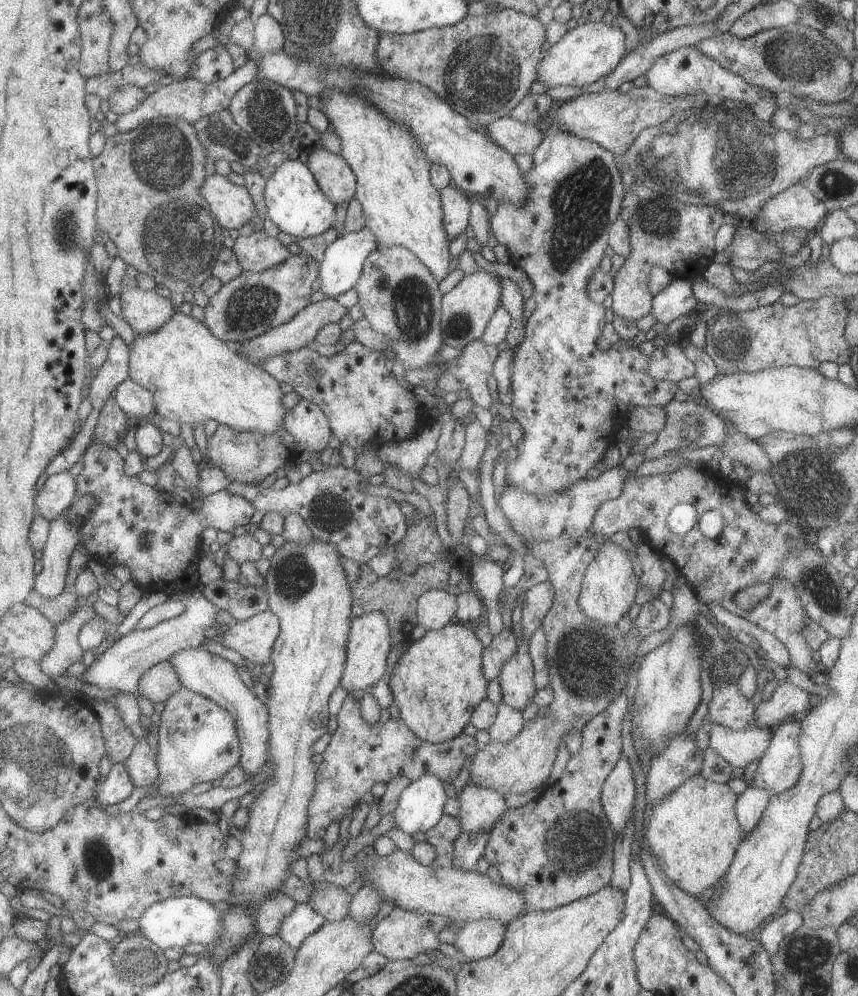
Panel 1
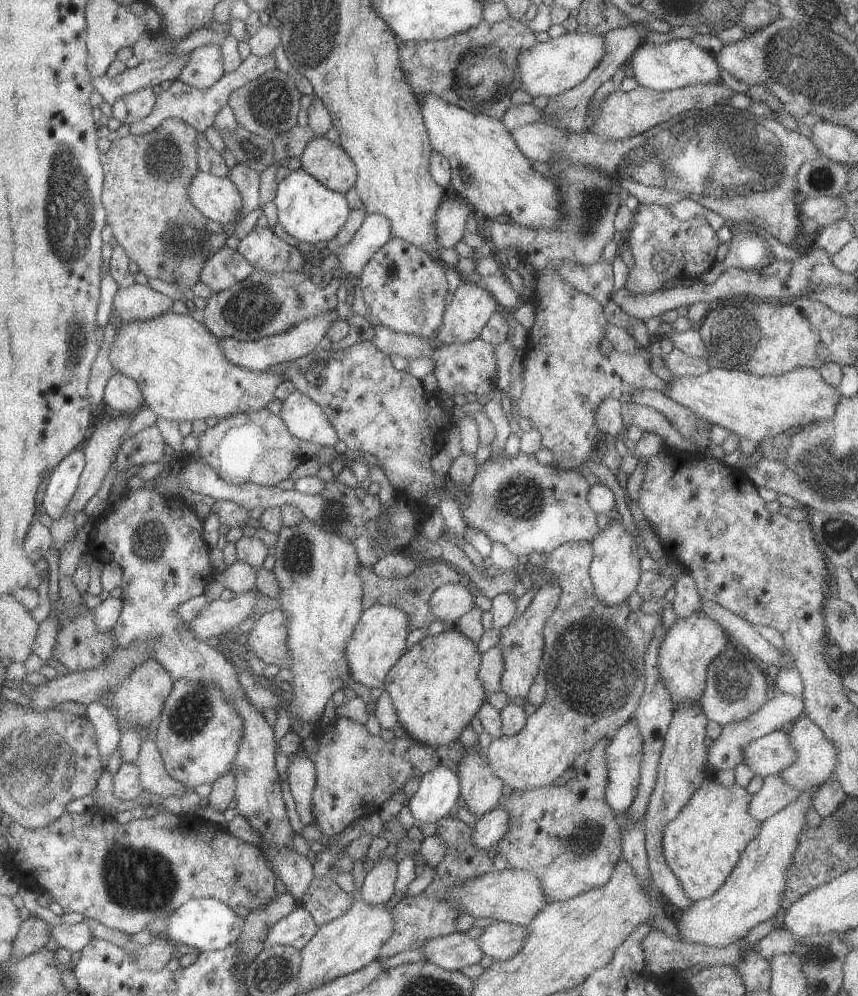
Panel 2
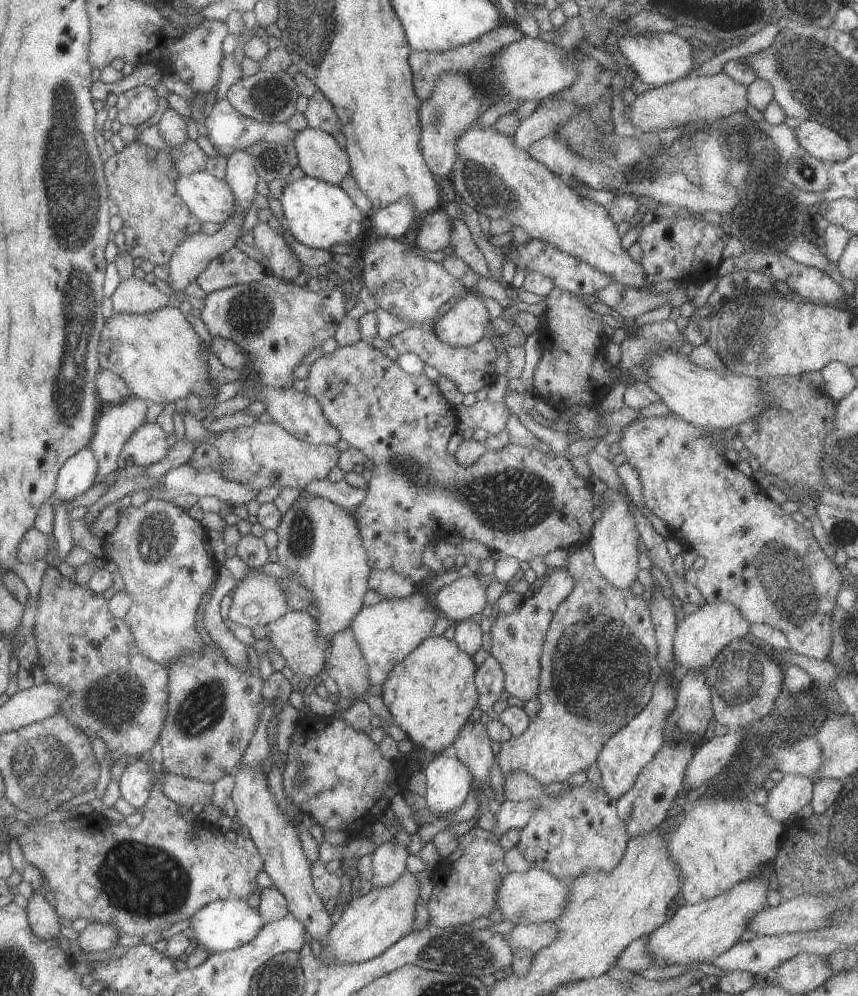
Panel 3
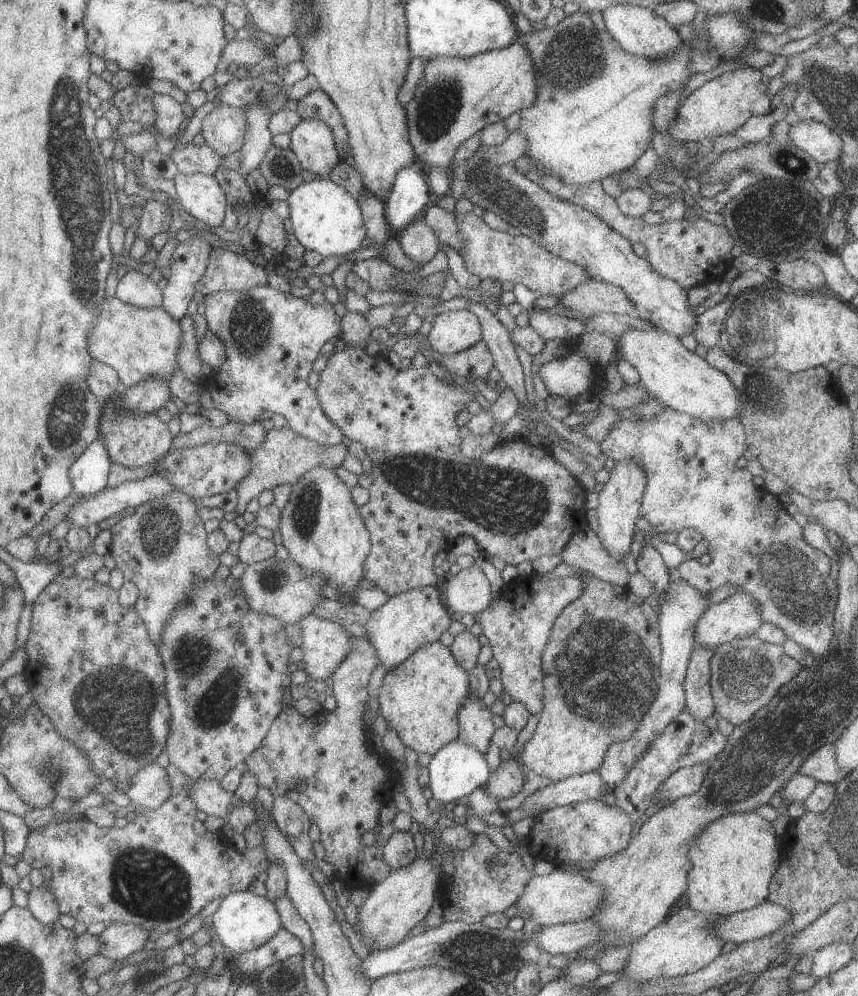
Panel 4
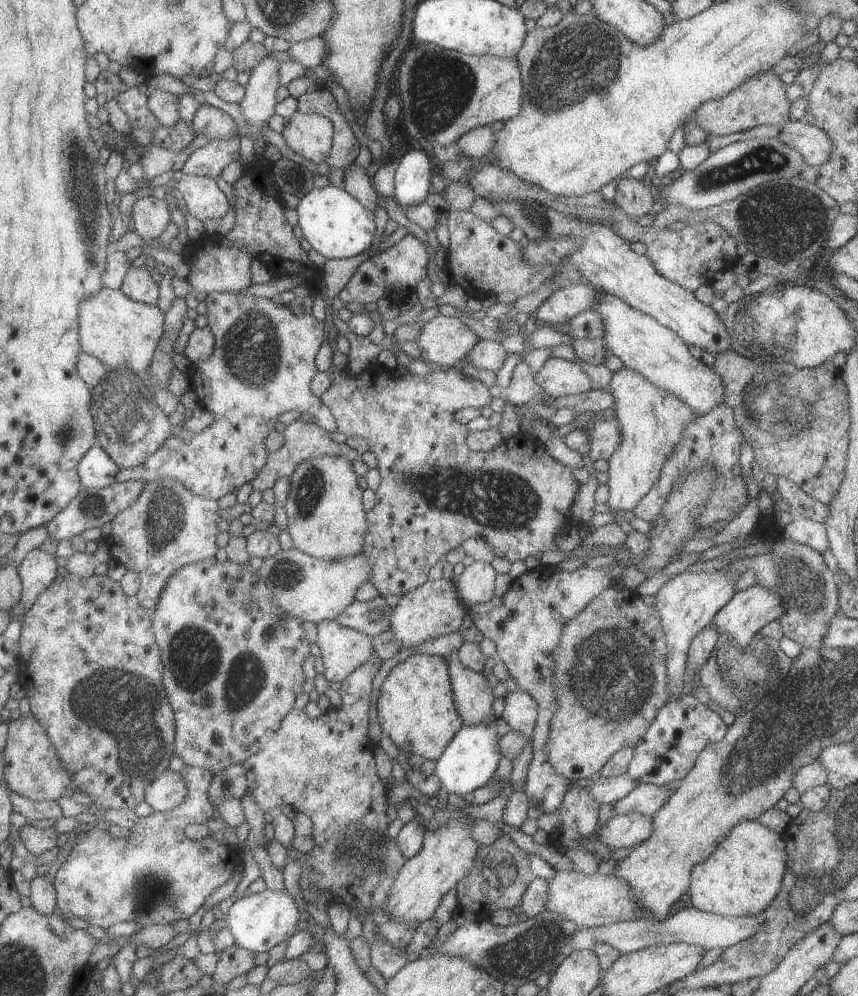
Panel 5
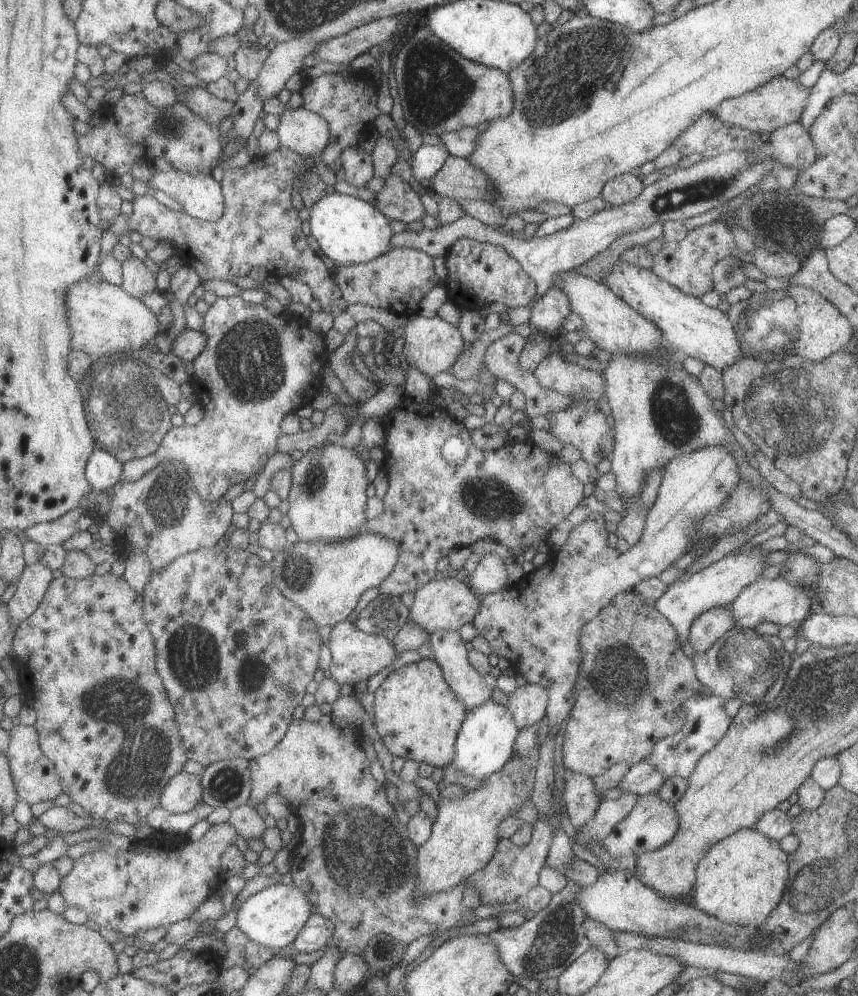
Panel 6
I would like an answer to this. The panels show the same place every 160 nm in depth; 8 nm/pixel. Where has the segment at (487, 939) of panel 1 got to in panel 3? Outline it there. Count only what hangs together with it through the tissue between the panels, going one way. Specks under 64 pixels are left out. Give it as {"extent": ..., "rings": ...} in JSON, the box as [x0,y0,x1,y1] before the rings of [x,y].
{"extent":[504,921,559,953],"rings":[[[555,921],[531,925],[516,925],[510,934],[504,935],[509,940],[509,947],[515,950],[525,948],[537,953],[541,948],[551,945],[559,935]]]}

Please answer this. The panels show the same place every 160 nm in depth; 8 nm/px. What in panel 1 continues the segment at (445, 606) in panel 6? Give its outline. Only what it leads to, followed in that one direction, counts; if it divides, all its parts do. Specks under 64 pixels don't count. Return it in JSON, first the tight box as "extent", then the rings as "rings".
{"extent":[341,611,393,694],"rings":[[[372,611],[364,616],[352,617],[351,619],[345,669],[341,680],[342,688],[345,688],[349,694],[358,689],[364,690],[370,686],[373,687],[376,682],[384,678],[389,652],[393,644],[389,620],[383,612]]]}

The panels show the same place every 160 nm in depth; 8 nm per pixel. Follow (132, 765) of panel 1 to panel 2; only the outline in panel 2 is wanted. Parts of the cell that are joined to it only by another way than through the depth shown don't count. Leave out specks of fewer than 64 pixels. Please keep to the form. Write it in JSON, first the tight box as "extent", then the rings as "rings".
{"extent":[136,737,194,798],"rings":[[[149,737],[145,739],[141,744],[139,759],[136,762],[140,773],[140,784],[144,791],[150,791],[163,798],[168,796],[181,798],[188,792],[194,792],[194,789],[188,788],[168,774],[157,743]]]}

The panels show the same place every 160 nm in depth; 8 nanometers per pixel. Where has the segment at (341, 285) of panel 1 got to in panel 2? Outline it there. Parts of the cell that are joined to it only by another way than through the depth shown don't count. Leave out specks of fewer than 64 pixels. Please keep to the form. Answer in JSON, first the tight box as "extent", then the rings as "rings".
{"extent":[335,213,391,284],"rings":[[[378,213],[366,215],[354,238],[346,246],[339,247],[342,249],[340,254],[339,249],[335,252],[340,262],[339,267],[347,274],[351,284],[361,274],[369,258],[391,238],[391,224],[388,219]]]}

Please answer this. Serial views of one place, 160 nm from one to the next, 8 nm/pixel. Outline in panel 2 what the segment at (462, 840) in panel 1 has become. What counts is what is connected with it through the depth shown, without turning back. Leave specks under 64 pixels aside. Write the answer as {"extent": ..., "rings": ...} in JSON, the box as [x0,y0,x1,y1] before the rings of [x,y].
{"extent":[472,808,511,849],"rings":[[[493,808],[481,816],[481,819],[472,827],[474,829],[474,844],[481,849],[490,849],[497,845],[508,832],[511,816],[504,808]]]}

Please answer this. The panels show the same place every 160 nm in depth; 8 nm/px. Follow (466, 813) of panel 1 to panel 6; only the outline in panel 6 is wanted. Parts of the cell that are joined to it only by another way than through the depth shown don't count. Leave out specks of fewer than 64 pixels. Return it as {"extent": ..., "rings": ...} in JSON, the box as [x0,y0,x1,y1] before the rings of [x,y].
{"extent":[429,629,497,710],"rings":[[[446,629],[434,631],[429,635],[429,643],[433,650],[435,661],[443,670],[443,677],[450,685],[450,688],[457,694],[457,698],[467,706],[467,710],[480,706],[491,698],[492,690],[496,688],[497,678],[491,674],[480,674],[471,667],[466,641],[458,631]]]}

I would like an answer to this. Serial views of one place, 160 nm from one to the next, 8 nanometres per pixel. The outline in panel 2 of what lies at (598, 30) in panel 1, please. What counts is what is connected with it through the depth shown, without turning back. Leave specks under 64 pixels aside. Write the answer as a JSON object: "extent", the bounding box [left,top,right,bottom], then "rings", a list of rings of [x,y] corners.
{"extent":[517,32,604,98],"rings":[[[568,32],[545,43],[521,50],[517,56],[521,78],[520,89],[530,96],[550,98],[578,86],[596,68],[604,56],[603,36]]]}

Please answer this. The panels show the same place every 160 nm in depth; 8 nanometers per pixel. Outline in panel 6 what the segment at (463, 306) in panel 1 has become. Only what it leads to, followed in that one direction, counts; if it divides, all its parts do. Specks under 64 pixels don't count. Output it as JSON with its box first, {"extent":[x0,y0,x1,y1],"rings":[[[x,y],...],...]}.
{"extent":[402,314,464,379],"rings":[[[416,314],[415,317],[407,320],[404,326],[403,339],[406,340],[406,344],[402,354],[409,366],[414,365],[419,368],[420,372],[423,372],[430,379],[437,374],[449,371],[464,351],[464,339],[460,329],[456,325],[446,322],[438,315],[428,318]]]}

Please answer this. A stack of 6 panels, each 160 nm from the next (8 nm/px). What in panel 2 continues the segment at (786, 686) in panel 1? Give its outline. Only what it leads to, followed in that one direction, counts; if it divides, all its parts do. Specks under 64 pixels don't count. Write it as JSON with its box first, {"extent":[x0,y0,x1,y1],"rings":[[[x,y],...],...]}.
{"extent":[706,691,805,772],"rings":[[[777,691],[775,697],[772,700],[768,699],[758,712],[750,715],[747,719],[723,727],[720,736],[714,740],[714,744],[707,748],[706,758],[709,768],[716,772],[734,770],[740,762],[744,761],[743,752],[753,740],[762,738],[775,730],[788,728],[804,712],[805,699],[803,697],[795,697]]]}

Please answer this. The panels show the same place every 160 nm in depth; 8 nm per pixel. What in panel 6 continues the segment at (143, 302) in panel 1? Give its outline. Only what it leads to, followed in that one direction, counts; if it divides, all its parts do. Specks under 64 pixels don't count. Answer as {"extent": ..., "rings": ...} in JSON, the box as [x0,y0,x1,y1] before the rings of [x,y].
{"extent":[121,256,156,298],"rings":[[[135,256],[122,262],[123,283],[121,287],[133,297],[142,298],[156,289],[156,276]]]}

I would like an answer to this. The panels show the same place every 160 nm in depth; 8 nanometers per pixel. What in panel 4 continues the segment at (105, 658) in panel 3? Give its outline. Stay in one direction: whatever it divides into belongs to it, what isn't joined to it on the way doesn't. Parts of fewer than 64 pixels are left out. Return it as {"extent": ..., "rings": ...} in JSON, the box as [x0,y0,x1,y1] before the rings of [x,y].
{"extent":[24,573,171,794],"rings":[[[58,573],[46,588],[43,588],[33,604],[30,632],[24,646],[28,654],[28,665],[24,676],[33,692],[33,700],[40,710],[52,721],[58,734],[72,741],[81,751],[86,753],[91,767],[102,781],[115,783],[117,791],[125,794],[129,787],[129,780],[141,768],[156,762],[156,758],[166,748],[167,738],[170,732],[171,708],[165,687],[165,668],[158,646],[150,639],[144,621],[137,613],[135,606],[124,606],[119,601],[119,591],[110,585],[100,584],[96,579],[85,579],[74,574],[71,577]]]}

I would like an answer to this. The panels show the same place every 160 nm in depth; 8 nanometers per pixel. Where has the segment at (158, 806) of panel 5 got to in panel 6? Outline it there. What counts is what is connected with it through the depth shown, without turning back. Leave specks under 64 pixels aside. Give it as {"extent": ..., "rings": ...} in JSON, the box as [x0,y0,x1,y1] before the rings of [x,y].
{"extent":[160,771,204,814],"rings":[[[180,771],[168,781],[162,791],[160,806],[174,814],[191,811],[203,802],[204,789],[201,778],[201,775]]]}

